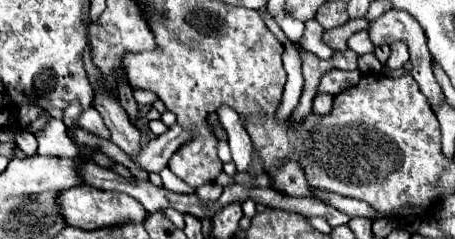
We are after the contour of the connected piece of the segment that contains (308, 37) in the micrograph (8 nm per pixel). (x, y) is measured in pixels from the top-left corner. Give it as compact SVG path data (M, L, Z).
M308 20L306 22L306 30L304 30L304 34L302 34L298 44L300 44L300 48L316 54L318 58L328 60L332 56L332 48L322 42L322 34L324 34L324 28L318 26L316 20Z

